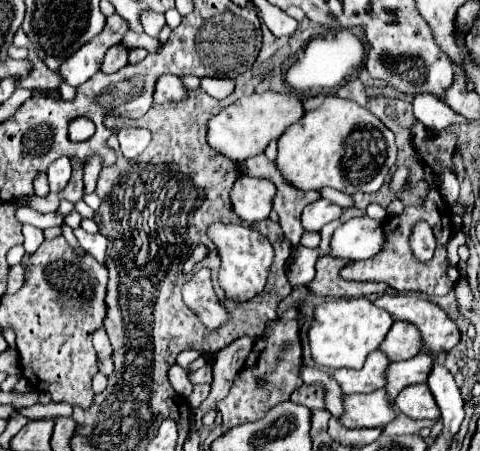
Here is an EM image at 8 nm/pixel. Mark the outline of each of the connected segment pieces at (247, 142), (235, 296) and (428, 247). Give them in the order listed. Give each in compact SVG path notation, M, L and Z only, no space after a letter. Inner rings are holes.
M262 92L236 100L234 104L222 108L216 116L208 120L206 140L210 148L224 154L230 160L246 160L250 156L258 156L264 152L272 138L280 138L284 128L298 122L304 116L304 108L300 100L286 92Z
M216 222L208 228L208 238L216 244L220 258L222 258L218 280L220 280L220 286L224 288L226 296L230 300L246 302L260 294L265 287L270 264L274 258L274 250L272 250L270 242L252 228L246 228L246 226L240 228L234 224L220 224L220 222Z
M420 220L414 224L414 228L410 232L410 248L414 252L414 258L420 262L426 262L432 258L436 240L434 240L434 234L432 234L432 228L428 226L428 222Z

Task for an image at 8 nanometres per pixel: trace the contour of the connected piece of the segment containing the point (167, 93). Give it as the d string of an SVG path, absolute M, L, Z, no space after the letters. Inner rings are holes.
M162 74L156 80L156 86L154 86L154 102L158 102L158 104L170 102L170 100L180 102L184 98L186 98L186 88L182 86L182 82L180 82L178 76Z

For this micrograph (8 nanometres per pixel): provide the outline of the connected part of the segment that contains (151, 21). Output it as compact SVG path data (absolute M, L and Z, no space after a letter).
M144 12L142 14L142 26L144 26L144 32L152 38L158 38L160 30L164 28L164 14L158 14L158 12Z

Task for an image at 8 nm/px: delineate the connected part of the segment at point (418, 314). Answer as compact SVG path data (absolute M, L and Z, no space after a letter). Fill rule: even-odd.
M380 296L374 304L386 312L394 320L406 320L414 324L420 332L424 350L428 352L446 352L452 350L460 342L458 326L446 316L442 308L420 298L420 296Z

